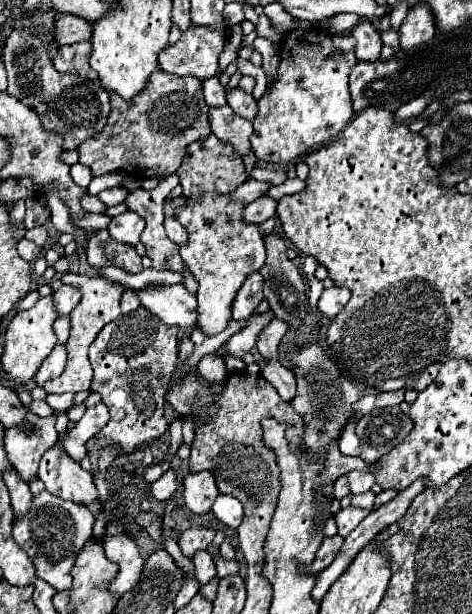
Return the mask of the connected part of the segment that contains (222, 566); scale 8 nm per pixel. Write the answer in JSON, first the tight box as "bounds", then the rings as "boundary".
{"bounds":[206,543,238,579],"boundary":[[[210,543],[206,551],[212,555],[212,559],[214,559],[214,565],[216,565],[216,573],[218,573],[218,577],[220,577],[220,579],[222,579],[222,577],[226,577],[226,575],[238,573],[238,563],[236,563],[236,561],[222,559],[222,555],[220,555],[218,547],[214,547],[214,545]]]}

